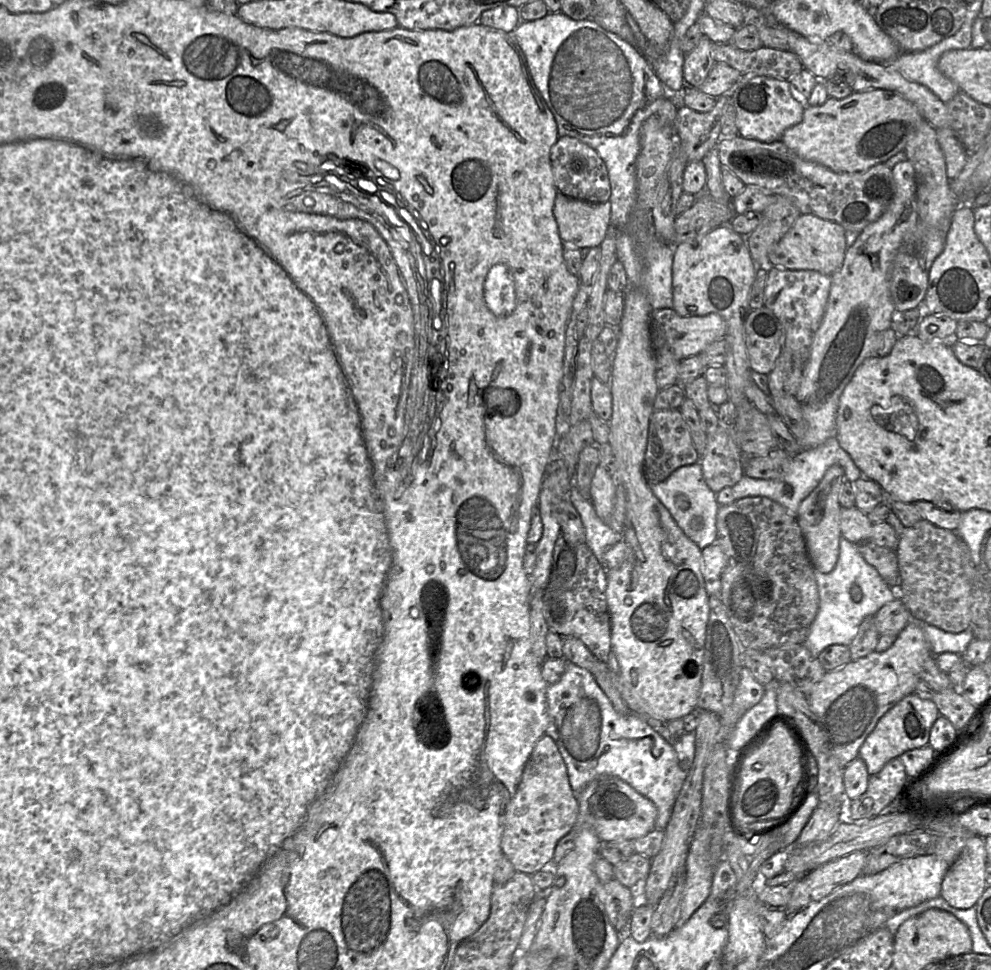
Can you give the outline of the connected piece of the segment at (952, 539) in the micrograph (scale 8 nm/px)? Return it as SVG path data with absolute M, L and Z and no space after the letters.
M925 519L905 528L898 536L896 556L899 569L899 597L912 617L950 633L961 633L970 627L971 585L962 568L963 554L968 550L969 547L956 531L940 528Z

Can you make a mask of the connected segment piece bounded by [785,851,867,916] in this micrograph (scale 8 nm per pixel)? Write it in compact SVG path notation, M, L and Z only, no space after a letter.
M855 851L808 873L793 890L785 908L788 916L803 910L813 902L823 899L836 888L860 876L866 859L867 851Z

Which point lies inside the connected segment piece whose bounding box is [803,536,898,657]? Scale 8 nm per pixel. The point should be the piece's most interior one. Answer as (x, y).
(838, 618)

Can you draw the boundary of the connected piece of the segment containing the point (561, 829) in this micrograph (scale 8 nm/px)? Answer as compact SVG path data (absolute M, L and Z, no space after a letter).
M544 734L535 744L524 767L517 790L505 815L501 849L515 871L533 875L552 863L557 842L569 833L577 822L577 794L569 783L567 768L554 740Z

